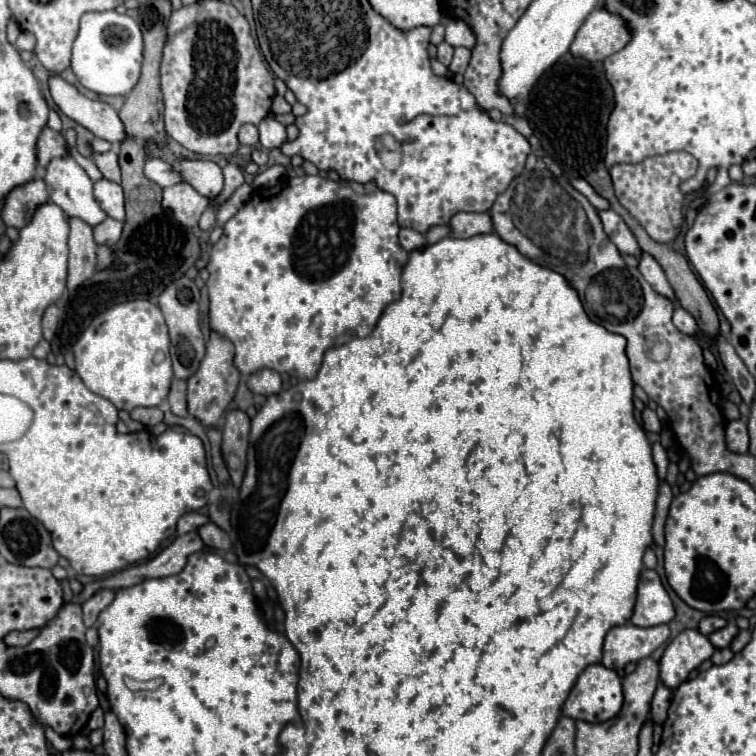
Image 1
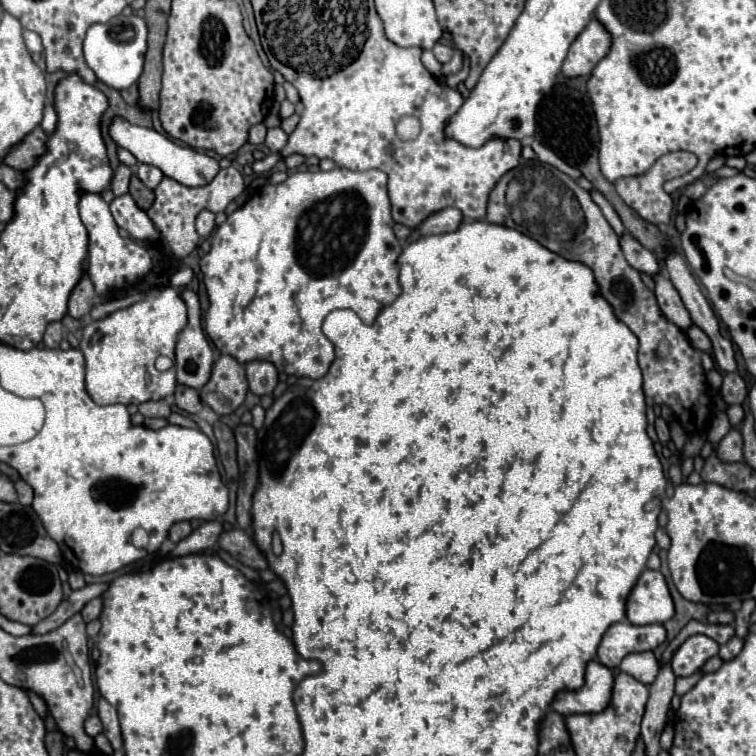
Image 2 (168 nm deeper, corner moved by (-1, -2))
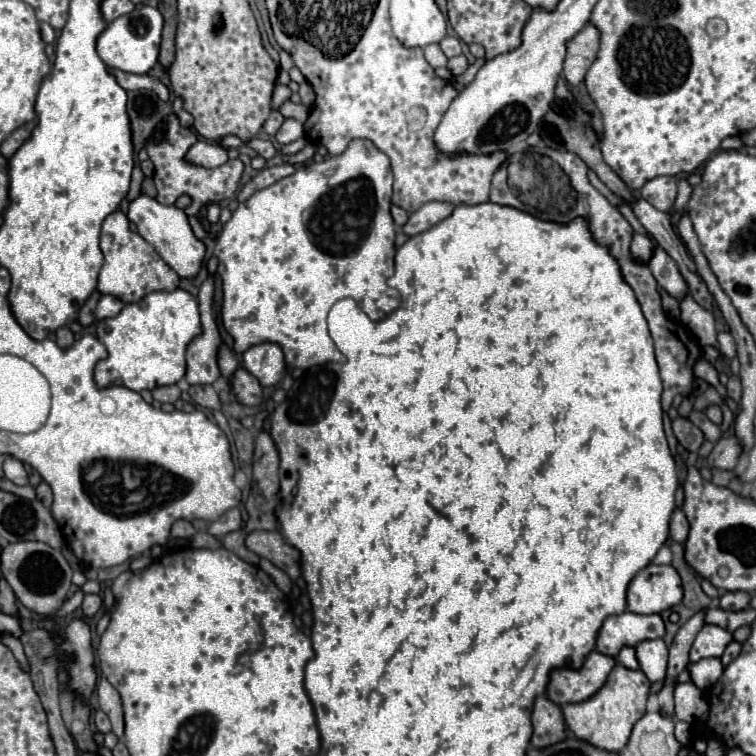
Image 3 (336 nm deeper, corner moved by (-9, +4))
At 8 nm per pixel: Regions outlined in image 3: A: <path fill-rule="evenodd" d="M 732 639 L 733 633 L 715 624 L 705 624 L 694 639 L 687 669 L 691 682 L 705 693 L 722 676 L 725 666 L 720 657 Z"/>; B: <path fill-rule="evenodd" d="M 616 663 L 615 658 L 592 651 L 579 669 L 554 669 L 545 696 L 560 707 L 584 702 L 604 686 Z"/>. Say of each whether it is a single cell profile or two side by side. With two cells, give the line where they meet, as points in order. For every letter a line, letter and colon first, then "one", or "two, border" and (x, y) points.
A: two, border (719, 658), (710, 656), (690, 663)
B: one

